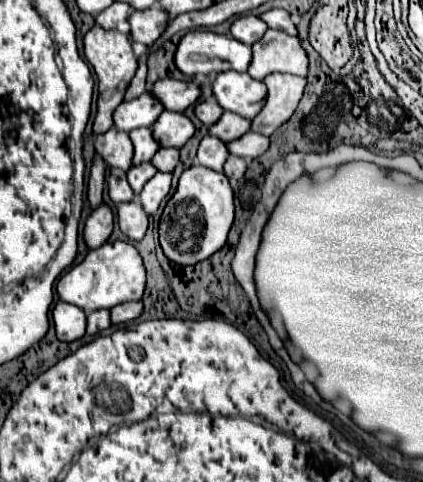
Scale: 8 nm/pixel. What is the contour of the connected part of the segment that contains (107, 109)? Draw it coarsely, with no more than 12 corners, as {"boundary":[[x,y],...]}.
{"boundary":[[92,26],[84,56],[98,76],[94,134],[114,110],[138,70],[128,34]]}

